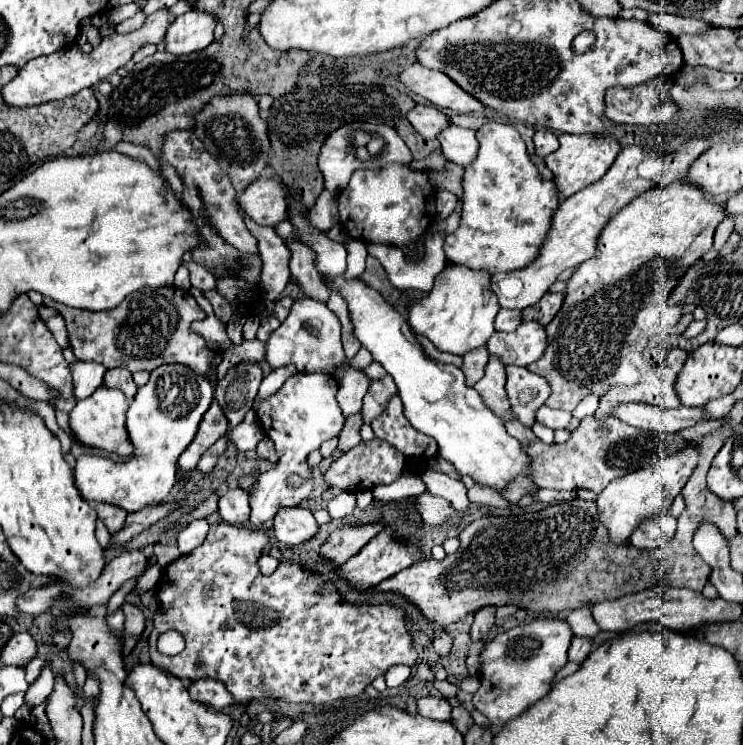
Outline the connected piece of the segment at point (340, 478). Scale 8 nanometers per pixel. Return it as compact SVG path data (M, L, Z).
M375 437L371 441L361 441L357 447L343 453L329 467L329 471L325 473L325 479L333 487L357 493L357 491L363 491L363 489L373 489L377 485L389 485L395 479L399 479L403 473L405 473L405 467L403 467L403 461L399 459L399 451L395 447L391 447L389 443Z

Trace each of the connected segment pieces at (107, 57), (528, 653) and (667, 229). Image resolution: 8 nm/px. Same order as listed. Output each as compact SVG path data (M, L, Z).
M167 9L155 11L153 15L147 17L145 25L139 31L129 33L129 35L119 35L119 33L109 35L89 55L81 53L79 47L71 47L71 49L56 51L53 55L47 55L47 57L31 59L19 71L19 75L9 85L3 87L3 97L13 107L31 107L31 105L47 103L47 101L53 101L53 99L63 99L67 95L77 93L83 87L93 87L97 81L107 79L111 73L115 73L119 67L123 67L143 43L161 43L163 37L165 37L167 25L171 21L173 21L173 17Z
M561 617L531 619L489 639L481 647L479 655L481 687L473 695L475 709L481 711L495 729L499 729L509 719L525 713L549 693L557 671L567 663L567 649L571 645L571 639L573 631Z
M671 183L667 187L655 187L633 199L627 207L615 215L607 229L599 237L597 253L583 261L573 277L567 281L567 297L559 315L545 327L547 349L543 357L529 365L529 369L545 377L551 385L551 395L545 401L547 407L573 411L575 405L593 391L603 395L609 385L635 385L641 373L629 363L629 351L639 341L639 327L633 325L633 317L645 303L665 303L679 273L685 273L691 263L701 259L713 247L713 231L727 217L725 205L719 205L693 183Z

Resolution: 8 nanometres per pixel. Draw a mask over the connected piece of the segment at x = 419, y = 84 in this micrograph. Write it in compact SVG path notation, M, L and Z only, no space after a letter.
M419 63L409 65L399 79L421 97L429 99L437 107L451 109L455 113L481 113L485 107L481 101L477 101L473 95L463 91L455 81L451 81L449 75L427 69Z

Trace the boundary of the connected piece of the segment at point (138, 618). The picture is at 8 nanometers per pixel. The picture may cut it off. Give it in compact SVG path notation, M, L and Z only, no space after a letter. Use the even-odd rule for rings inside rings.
M123 603L121 605L121 611L125 615L125 631L123 631L123 653L129 655L131 649L135 647L139 635L143 633L145 629L145 617L143 617L143 611L131 603Z

